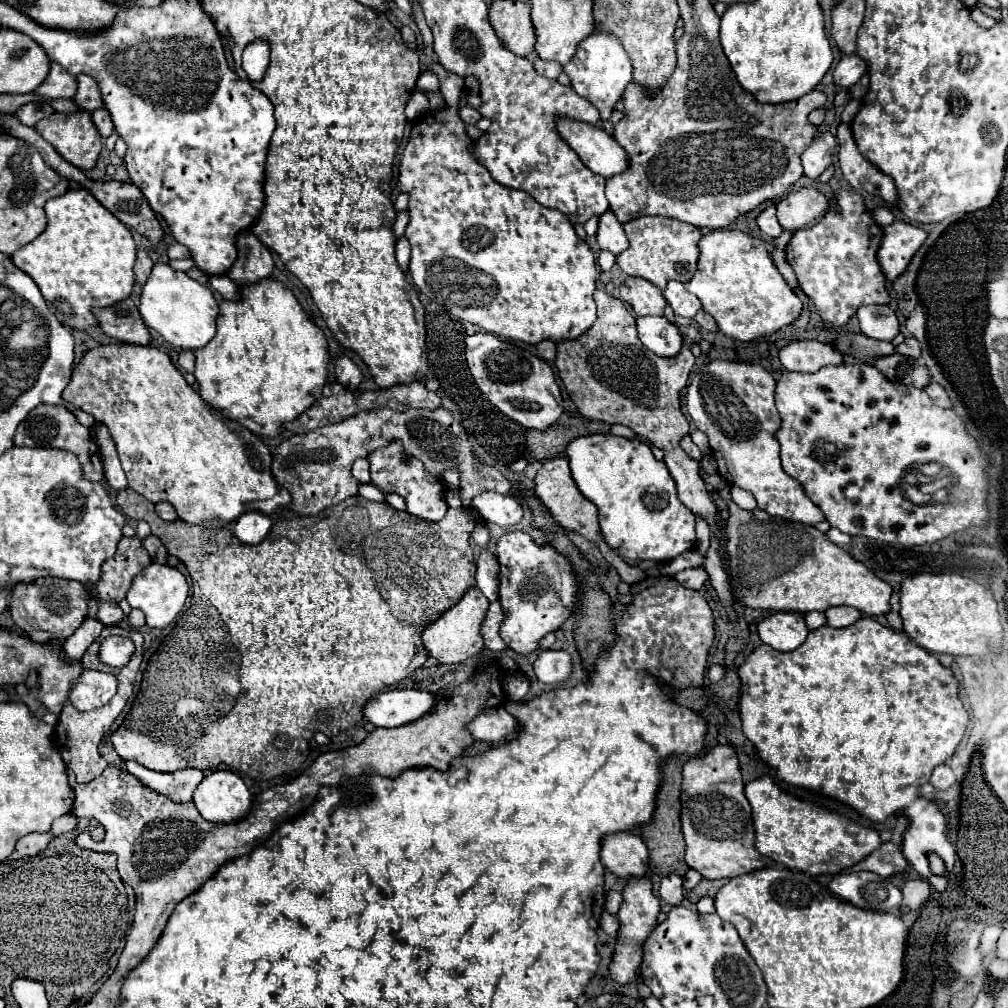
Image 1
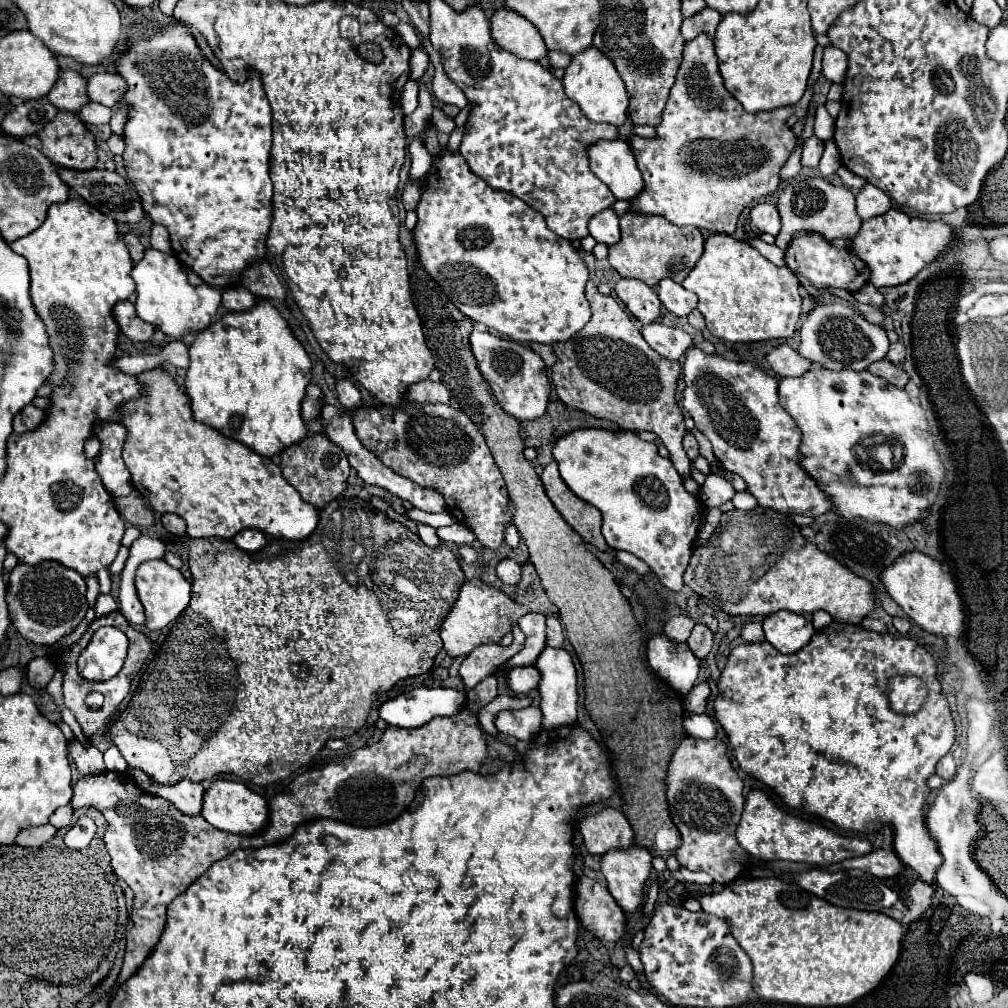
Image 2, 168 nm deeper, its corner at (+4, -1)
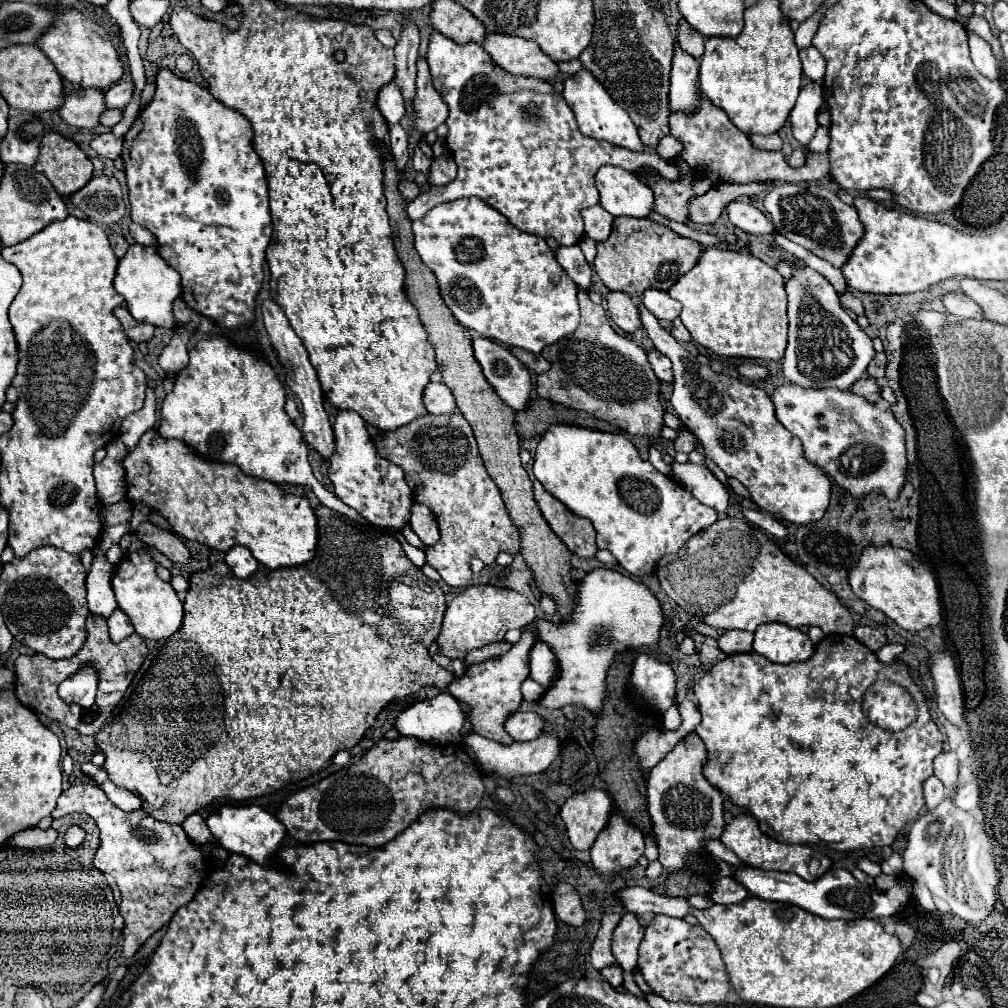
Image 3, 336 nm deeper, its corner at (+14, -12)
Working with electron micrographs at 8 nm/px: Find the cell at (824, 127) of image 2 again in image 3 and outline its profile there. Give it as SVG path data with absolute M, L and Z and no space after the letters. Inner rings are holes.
M810 82L800 90L796 106L790 112L790 122L792 122L792 134L802 146L806 146L818 130L816 116L822 104L824 104L822 84Z

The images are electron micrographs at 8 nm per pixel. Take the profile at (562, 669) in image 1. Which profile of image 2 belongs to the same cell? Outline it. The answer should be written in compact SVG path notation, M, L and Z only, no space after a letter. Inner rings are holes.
M546 647L538 661L536 661L536 669L542 675L540 681L540 709L542 709L542 729L558 729L558 727L566 727L566 725L574 725L576 723L576 701L578 701L578 693L576 693L576 669L572 663L572 655L562 649L562 647Z

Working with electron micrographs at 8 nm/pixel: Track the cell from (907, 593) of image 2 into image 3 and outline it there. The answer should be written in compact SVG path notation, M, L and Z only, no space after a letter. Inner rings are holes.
M868 548L862 552L856 568L850 570L850 586L854 594L884 612L900 628L908 632L920 632L942 624L940 592L934 574L904 548Z

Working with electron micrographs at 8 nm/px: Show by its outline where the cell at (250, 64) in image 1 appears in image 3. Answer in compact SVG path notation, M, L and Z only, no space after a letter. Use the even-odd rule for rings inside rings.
M158 66L154 74L156 82L156 92L154 98L146 104L146 108L140 112L138 120L132 124L128 134L124 136L124 150L122 150L122 160L124 160L124 174L126 174L126 184L130 190L130 216L132 222L148 228L156 240L158 240L158 254L182 276L182 296L184 302L196 310L198 314L212 318L218 326L224 328L238 328L242 324L250 324L254 316L254 298L260 290L262 284L262 268L264 268L264 250L270 242L272 236L272 220L270 220L270 210L268 210L268 186L266 186L266 176L264 176L264 166L260 156L256 154L252 142L254 142L254 130L250 126L250 120L242 116L238 110L228 108L220 100L216 100L208 88L202 88L186 78L176 76L170 72L166 66Z

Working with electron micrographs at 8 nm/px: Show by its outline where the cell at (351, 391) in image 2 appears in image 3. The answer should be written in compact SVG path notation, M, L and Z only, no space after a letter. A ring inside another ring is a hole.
M338 410L334 422L334 436L336 436L336 454L330 458L330 470L328 470L328 476L334 484L334 494L344 504L360 512L370 524L378 528L384 526L390 530L402 530L402 526L410 518L410 506L412 506L410 488L404 480L402 468L376 454L376 448L370 440L362 416L352 410Z

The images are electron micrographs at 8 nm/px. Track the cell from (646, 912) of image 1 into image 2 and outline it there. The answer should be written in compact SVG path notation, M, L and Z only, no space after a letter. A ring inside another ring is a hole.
M636 843L632 849L610 849L600 857L600 871L616 903L624 911L636 911L642 905L642 889L652 871L652 855Z

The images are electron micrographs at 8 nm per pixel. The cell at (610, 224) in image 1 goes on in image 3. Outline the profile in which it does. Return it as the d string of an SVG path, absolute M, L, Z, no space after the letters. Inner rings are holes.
M600 204L582 210L582 218L584 218L584 232L588 238L602 242L610 236L614 216L610 216L610 212L606 212Z

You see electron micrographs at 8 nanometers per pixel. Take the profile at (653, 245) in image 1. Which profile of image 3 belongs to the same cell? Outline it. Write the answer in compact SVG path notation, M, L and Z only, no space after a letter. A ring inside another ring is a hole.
M618 216L614 218L612 234L608 240L598 244L598 254L594 258L594 270L608 290L622 290L632 298L642 296L644 290L668 290L682 278L700 258L700 244L696 240L684 238L664 224Z

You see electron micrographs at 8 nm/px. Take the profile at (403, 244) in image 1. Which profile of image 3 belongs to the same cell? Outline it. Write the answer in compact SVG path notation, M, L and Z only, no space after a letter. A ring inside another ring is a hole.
M438 30L430 34L428 54L426 60L430 64L430 74L434 88L440 92L444 102L450 108L448 114L448 136L446 144L452 152L458 176L446 184L436 188L434 192L426 192L418 196L414 202L406 206L406 214L410 220L422 218L430 208L442 202L450 202L464 196L478 196L500 214L504 214L516 228L540 236L540 238L554 238L560 246L574 246L584 236L584 222L582 210L598 204L598 190L594 188L594 172L602 164L624 166L630 172L636 172L642 166L654 166L660 156L652 150L632 152L628 148L620 148L606 140L596 140L582 136L578 132L574 114L566 100L552 88L548 80L528 78L528 76L514 76L500 66L486 54L486 50L478 42L458 44Z

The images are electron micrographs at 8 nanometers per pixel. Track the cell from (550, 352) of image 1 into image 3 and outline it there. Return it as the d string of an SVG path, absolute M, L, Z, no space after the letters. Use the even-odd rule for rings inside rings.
M512 348L512 352L514 352L532 372L536 372L536 374L542 374L542 372L546 372L546 370L550 368L550 364L548 364L540 354L530 354L530 352L520 350L520 348Z

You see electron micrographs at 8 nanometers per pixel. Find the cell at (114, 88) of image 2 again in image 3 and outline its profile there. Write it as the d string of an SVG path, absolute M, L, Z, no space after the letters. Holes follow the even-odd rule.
M116 82L114 86L110 86L104 94L106 108L124 108L132 98L132 88L132 82Z

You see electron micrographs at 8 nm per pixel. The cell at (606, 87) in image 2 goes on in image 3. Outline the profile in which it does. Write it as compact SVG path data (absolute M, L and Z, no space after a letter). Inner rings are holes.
M586 68L578 70L576 74L572 74L570 78L564 80L564 92L562 92L562 96L568 102L568 106L572 108L574 116L576 116L576 122L578 122L578 128L580 128L580 132L584 136L598 138L598 140L608 140L612 144L630 148L634 152L640 152L644 148L642 142L640 142L640 138L638 138L636 126L630 120L628 112L610 98L610 94L602 88L602 84L598 84L598 80L594 78L594 74L586 72Z

